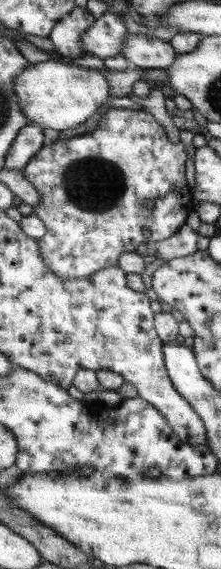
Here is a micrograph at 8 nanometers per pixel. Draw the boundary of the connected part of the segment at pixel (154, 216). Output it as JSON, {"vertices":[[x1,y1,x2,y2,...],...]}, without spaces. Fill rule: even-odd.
{"vertices":[[110,108,102,114,96,128,90,132,77,134,71,138,57,138,49,145,41,146,41,149,29,159,25,168,21,170,23,178,35,187,38,191,38,201,33,210,33,214,43,222,45,233,37,240,38,250,42,256,42,262,46,268,59,280,84,279,98,272,100,269,115,267,118,265,118,257,122,253,131,253,137,250,139,244,149,241,159,241,173,236,185,223,189,211,193,211,193,199,185,177,183,177,183,161,185,161,185,151,183,144,178,141,176,145,169,143,163,127,153,119,152,115,143,110,132,110,123,108],[143,204,153,204,153,209,145,209]]}

